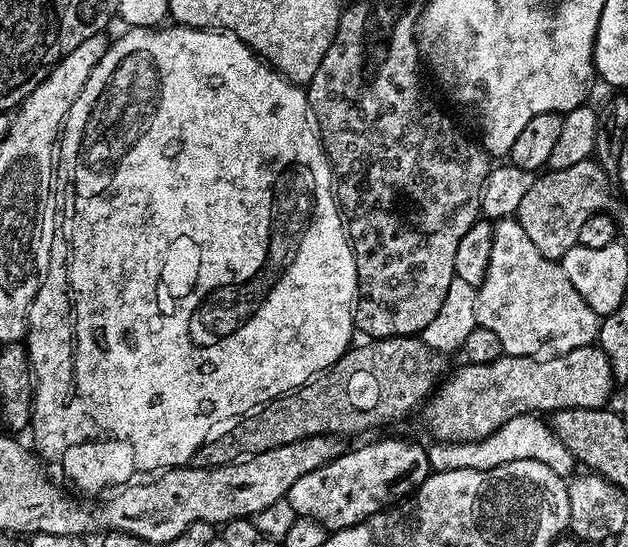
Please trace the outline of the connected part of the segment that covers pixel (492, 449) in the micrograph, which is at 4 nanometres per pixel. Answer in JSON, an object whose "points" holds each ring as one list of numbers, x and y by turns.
{"points":[[536,414,510,418,510,422,506,422,481,440,432,442,427,445,427,450,429,465,473,468,474,470,496,468,499,464,505,464,511,460,537,460,550,466,554,474,568,478,573,475,572,467,577,467,578,464,578,461,570,454,570,450,566,450,566,446,554,434,551,423]]}

